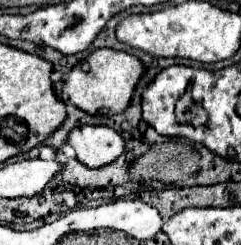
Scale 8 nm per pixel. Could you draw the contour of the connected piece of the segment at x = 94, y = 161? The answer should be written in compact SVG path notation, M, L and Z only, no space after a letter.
M104 125L74 127L66 145L74 147L76 159L86 167L104 167L124 151L124 139L114 129Z

